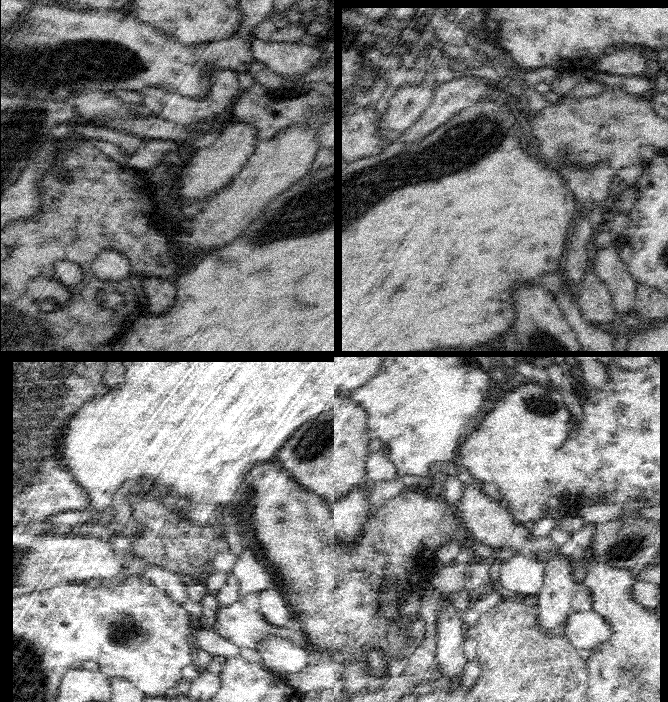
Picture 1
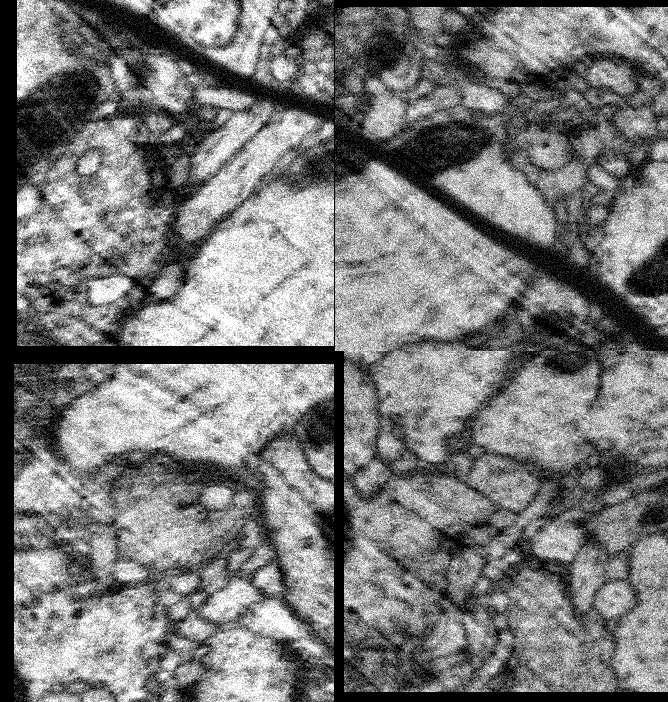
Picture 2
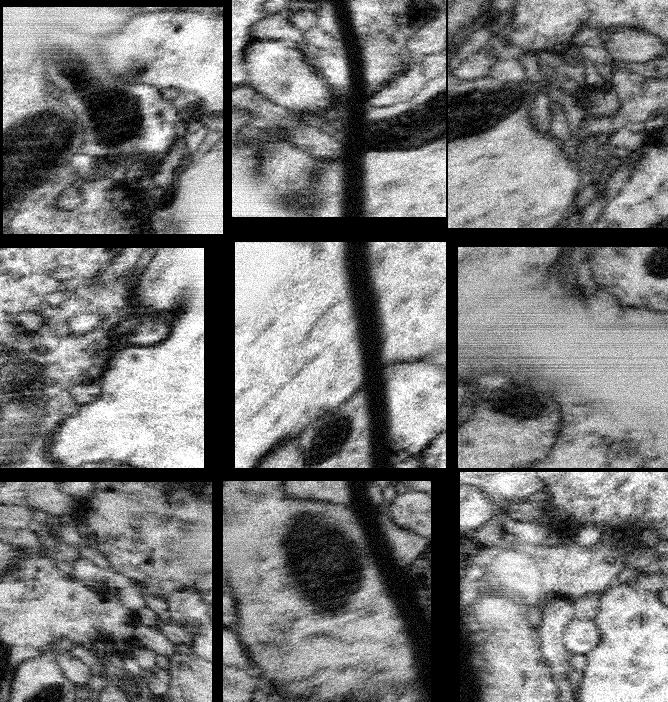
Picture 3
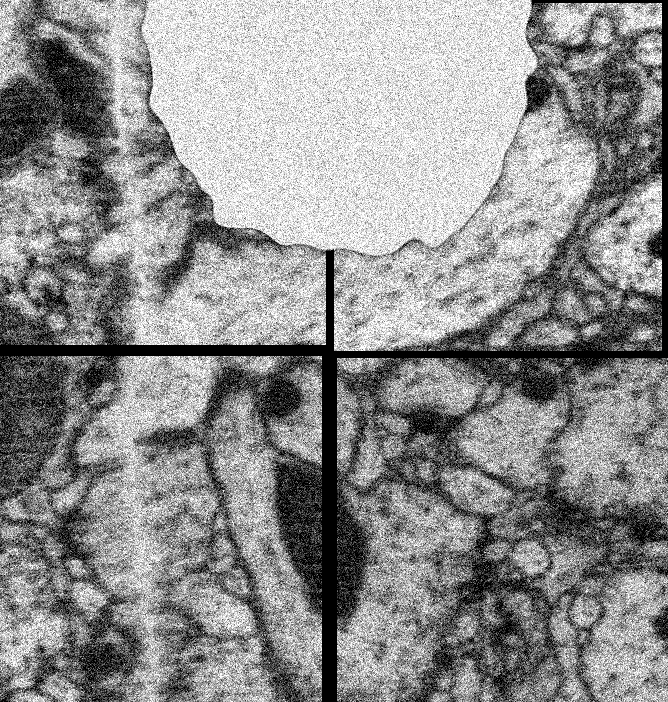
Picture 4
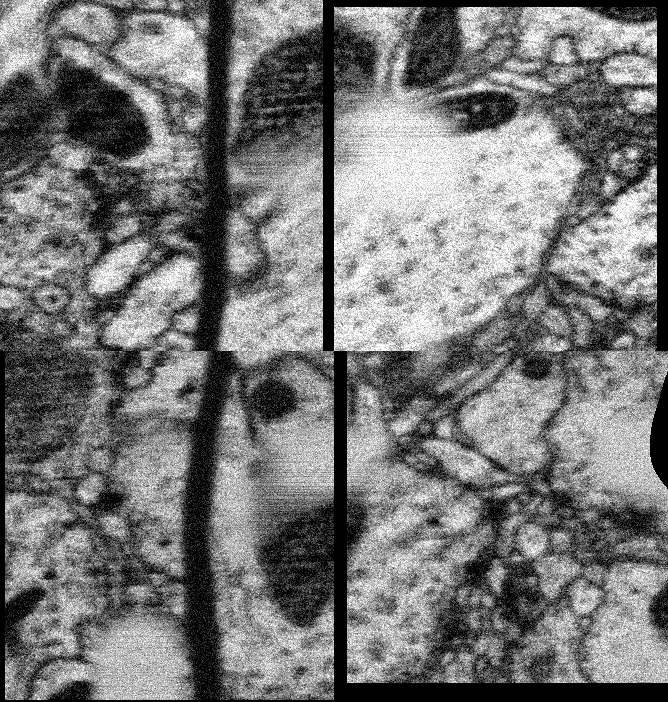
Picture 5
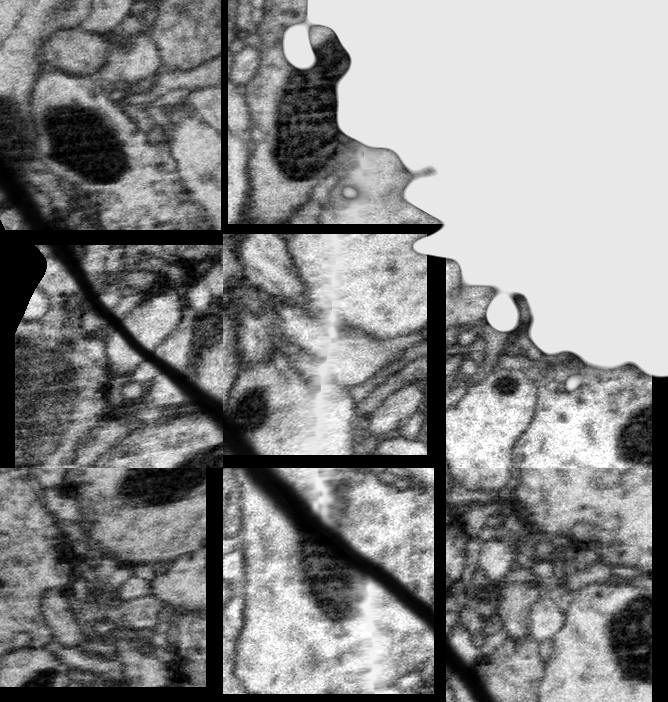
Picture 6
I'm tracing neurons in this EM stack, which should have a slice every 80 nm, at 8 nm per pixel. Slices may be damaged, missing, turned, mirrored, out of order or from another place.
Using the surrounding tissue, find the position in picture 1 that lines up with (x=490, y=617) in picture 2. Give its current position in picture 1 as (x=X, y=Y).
(x=462, y=651)

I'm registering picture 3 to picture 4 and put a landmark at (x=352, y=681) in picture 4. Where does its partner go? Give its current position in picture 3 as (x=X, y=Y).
(x=346, y=681)

